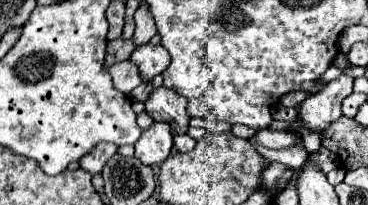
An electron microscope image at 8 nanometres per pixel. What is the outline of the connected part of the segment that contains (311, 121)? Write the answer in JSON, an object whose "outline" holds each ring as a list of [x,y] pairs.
{"outline":[[[342,73],[338,79],[332,79],[320,89],[316,95],[308,95],[308,99],[300,105],[300,121],[306,123],[310,131],[326,129],[328,123],[342,117],[342,101],[352,93],[352,77]]]}

